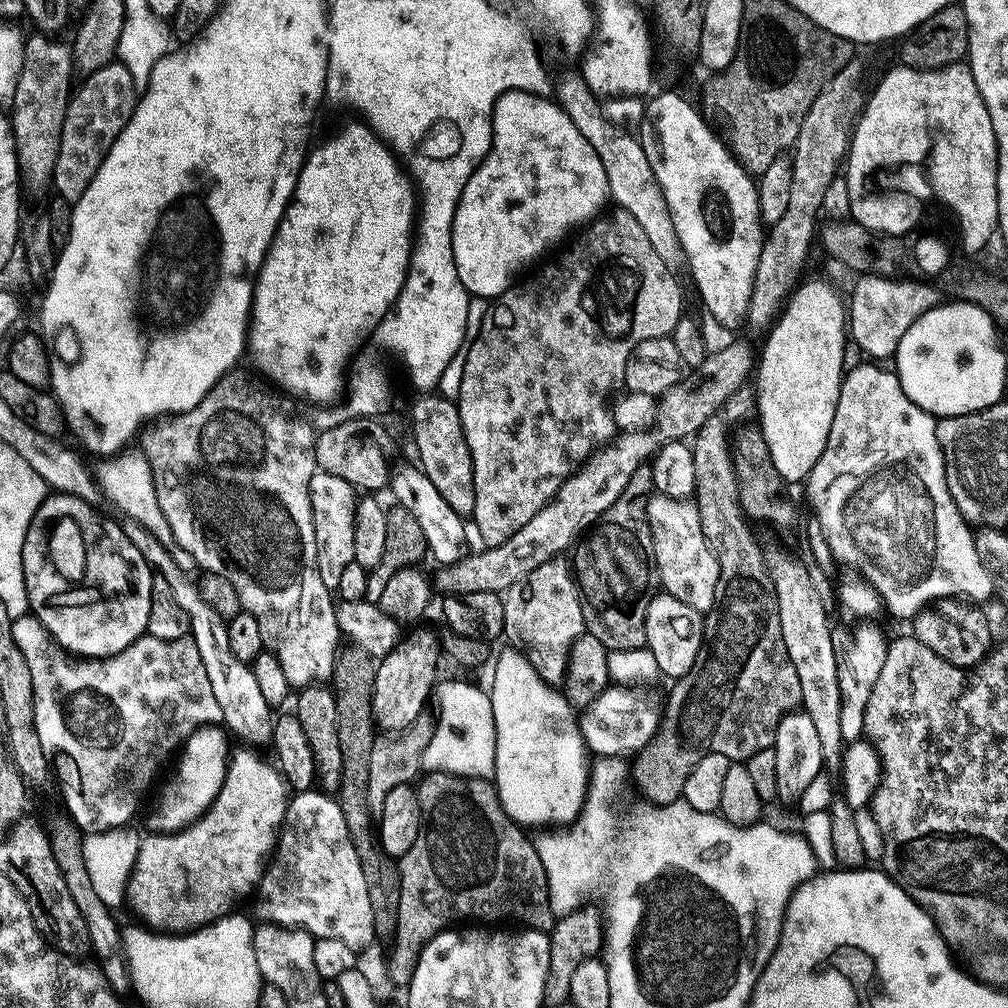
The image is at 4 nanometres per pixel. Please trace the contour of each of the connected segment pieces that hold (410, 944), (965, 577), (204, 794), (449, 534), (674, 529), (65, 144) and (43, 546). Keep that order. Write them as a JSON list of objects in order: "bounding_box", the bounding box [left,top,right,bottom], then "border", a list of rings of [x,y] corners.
[{"bounding_box":[388,770,558,990],"border":[[[432,770],[419,777],[415,789],[418,798],[418,810],[420,811],[420,829],[418,830],[418,838],[414,838],[414,846],[410,846],[410,850],[406,850],[406,854],[399,857],[398,860],[400,897],[398,898],[398,910],[395,912],[396,930],[394,939],[396,939],[396,948],[392,948],[388,952],[388,980],[400,990],[407,989],[408,983],[412,980],[422,945],[426,944],[436,933],[445,931],[451,925],[448,924],[451,920],[460,920],[463,916],[477,916],[480,922],[488,922],[484,920],[517,920],[520,923],[517,925],[523,926],[525,929],[550,933],[558,919],[552,914],[546,870],[542,866],[542,858],[538,854],[534,840],[524,833],[527,831],[521,825],[505,814],[504,808],[500,804],[500,795],[496,793],[495,783],[491,779],[478,776],[456,776],[452,772]]]},{"bounding_box":[876,510,993,617],"border":[[[952,510],[944,514],[944,524],[942,524],[942,554],[938,554],[936,560],[936,570],[928,580],[924,580],[920,586],[914,590],[904,590],[898,596],[888,596],[882,594],[882,590],[876,590],[877,597],[882,601],[883,607],[889,608],[896,616],[915,617],[916,613],[922,608],[929,607],[933,602],[947,600],[949,598],[963,598],[968,602],[988,602],[993,596],[988,593],[988,579],[993,577],[993,573],[984,576],[984,572],[989,568],[986,564],[983,568],[980,565],[984,563],[982,558],[976,560],[979,556],[975,550],[975,538],[973,529],[967,520],[956,520],[952,516]]]},{"bounding_box":[148,726,230,834],"border":[[[209,726],[200,729],[194,736],[184,743],[179,753],[180,765],[168,784],[168,789],[160,796],[156,809],[152,812],[148,824],[153,833],[163,834],[175,831],[196,818],[211,804],[217,789],[224,781],[224,774],[228,770],[230,759],[230,747],[228,740],[224,737],[225,729],[220,726]]]},{"bounding_box":[389,461,466,566],"border":[[[413,461],[393,463],[390,470],[389,489],[392,492],[399,507],[413,514],[415,521],[422,529],[425,547],[437,561],[436,564],[443,566],[455,564],[463,558],[466,549],[465,521],[457,514],[448,502],[434,488],[425,473]]]},{"bounding_box":[648,495,720,614],"border":[[[653,495],[648,501],[648,524],[652,528],[656,574],[663,591],[678,598],[678,602],[686,602],[686,606],[698,613],[708,614],[711,608],[713,611],[718,604],[720,567],[704,536],[695,503],[686,498]]]},{"bounding_box":[50,62,138,202],"border":[[[113,62],[102,66],[87,73],[83,79],[84,81],[81,84],[79,81],[78,87],[68,97],[58,158],[51,172],[50,184],[53,189],[56,187],[55,195],[69,202],[78,201],[82,198],[82,194],[86,194],[86,186],[90,186],[106,154],[130,122],[138,99],[134,78],[130,78],[130,70],[122,63]]]},{"bounding_box":[22,494,154,658],"border":[[[63,494],[45,496],[26,530],[22,566],[28,607],[44,631],[73,657],[105,658],[126,650],[139,636],[147,633],[154,569],[123,532],[121,525],[99,516],[87,502],[87,499]]]}]

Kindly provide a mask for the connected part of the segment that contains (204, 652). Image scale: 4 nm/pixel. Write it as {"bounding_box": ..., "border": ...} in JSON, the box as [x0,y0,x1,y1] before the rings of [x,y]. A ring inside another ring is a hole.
{"bounding_box":[184,596,274,737],"border":[[[192,596],[192,600],[184,600],[184,604],[196,612],[196,629],[191,631],[190,638],[194,646],[198,646],[202,666],[206,666],[206,678],[210,678],[210,686],[214,686],[214,698],[218,698],[218,706],[224,711],[223,723],[229,729],[232,727],[244,731],[248,736],[267,737],[274,723],[274,708],[266,698],[262,698],[258,678],[254,678],[251,667],[245,661],[228,664],[229,652],[224,652],[224,648],[220,648],[220,640],[212,636],[212,612],[208,612],[208,608],[204,608],[196,596]]]}

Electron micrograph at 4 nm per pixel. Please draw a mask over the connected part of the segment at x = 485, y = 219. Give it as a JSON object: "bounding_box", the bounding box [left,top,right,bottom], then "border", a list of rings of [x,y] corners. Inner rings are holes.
{"bounding_box":[452,92,609,298],"border":[[[504,92],[496,100],[496,105],[492,111],[492,149],[484,155],[484,161],[474,170],[474,174],[468,179],[460,195],[452,223],[454,262],[458,266],[458,278],[462,278],[462,286],[473,297],[499,298],[503,296],[504,291],[517,279],[516,271],[519,268],[526,267],[535,256],[542,255],[555,240],[562,239],[571,228],[577,227],[576,229],[579,229],[581,226],[587,225],[605,207],[603,204],[609,203],[606,171],[604,171],[594,147],[590,146],[590,142],[586,142],[586,138],[582,138],[578,126],[574,126],[574,122],[568,117],[567,111],[559,103],[553,102],[551,104],[550,101],[544,99],[548,98],[535,92]]]}

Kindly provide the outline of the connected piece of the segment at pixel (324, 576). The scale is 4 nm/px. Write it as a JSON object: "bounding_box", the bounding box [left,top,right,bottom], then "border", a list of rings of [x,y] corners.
{"bounding_box":[308,470,356,590],"border":[[[318,470],[310,478],[308,493],[312,507],[314,522],[314,538],[316,539],[316,569],[320,572],[322,586],[335,590],[342,578],[342,570],[355,561],[354,554],[354,522],[356,509],[353,485],[347,480],[332,476],[329,472]]]}

